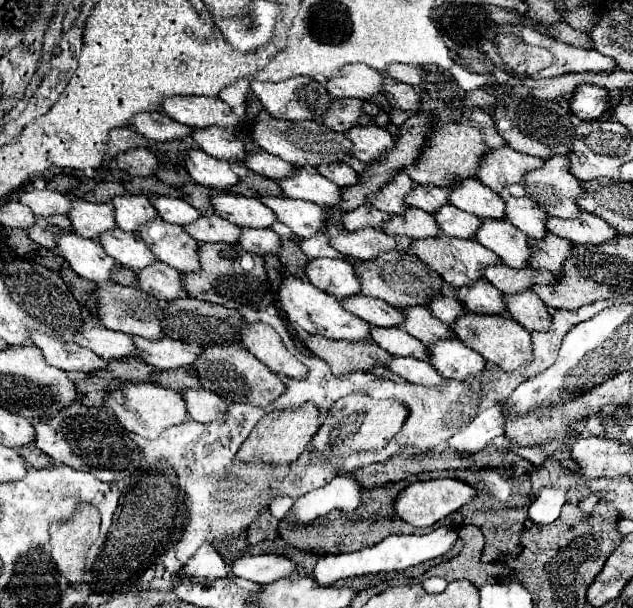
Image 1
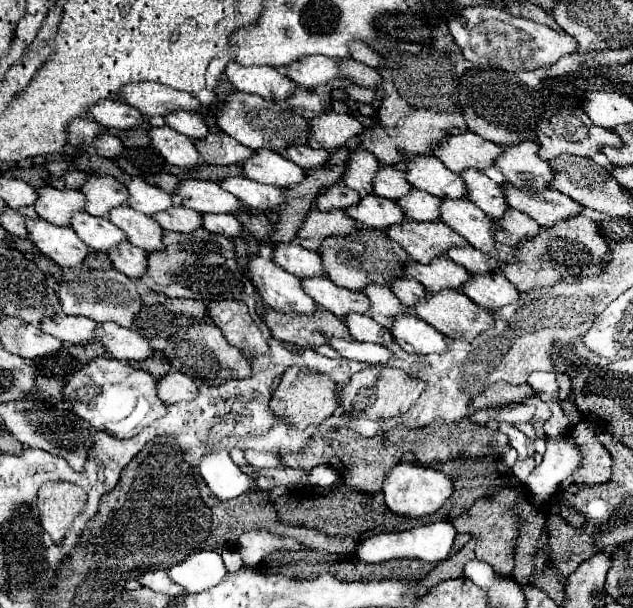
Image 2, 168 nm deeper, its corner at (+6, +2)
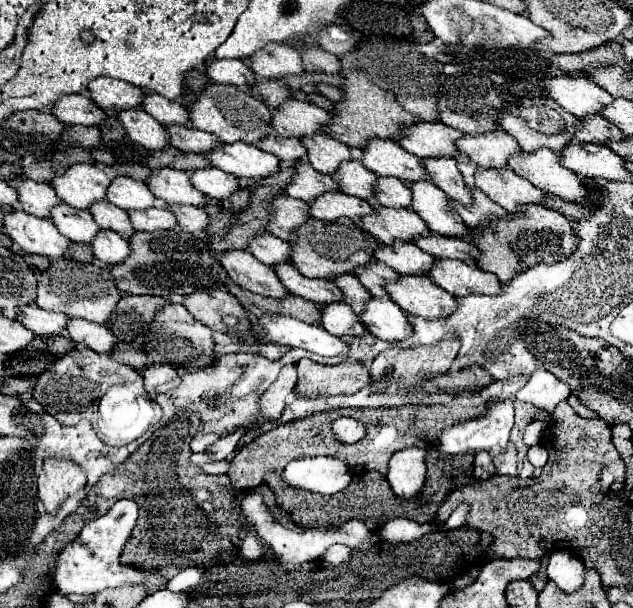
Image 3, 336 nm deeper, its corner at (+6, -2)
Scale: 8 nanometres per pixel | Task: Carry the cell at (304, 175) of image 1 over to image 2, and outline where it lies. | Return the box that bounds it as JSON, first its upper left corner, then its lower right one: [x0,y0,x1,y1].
[241,149,305,187]

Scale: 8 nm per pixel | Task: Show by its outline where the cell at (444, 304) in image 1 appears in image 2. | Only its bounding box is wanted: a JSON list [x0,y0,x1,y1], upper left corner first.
[389,277,425,307]

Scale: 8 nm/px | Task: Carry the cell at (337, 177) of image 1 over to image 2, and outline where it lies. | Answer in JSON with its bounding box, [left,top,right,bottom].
[285,145,329,169]

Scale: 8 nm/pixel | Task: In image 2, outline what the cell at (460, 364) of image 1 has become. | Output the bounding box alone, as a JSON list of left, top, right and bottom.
[389,313,447,353]

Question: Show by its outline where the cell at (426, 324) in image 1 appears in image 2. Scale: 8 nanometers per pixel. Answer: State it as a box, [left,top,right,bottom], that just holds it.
[361,285,405,327]

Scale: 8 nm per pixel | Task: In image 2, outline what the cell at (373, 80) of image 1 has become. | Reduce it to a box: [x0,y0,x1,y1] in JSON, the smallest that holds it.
[279,55,339,89]

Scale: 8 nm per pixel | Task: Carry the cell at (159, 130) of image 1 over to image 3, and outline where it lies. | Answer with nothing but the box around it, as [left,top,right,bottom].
[51,95,107,127]

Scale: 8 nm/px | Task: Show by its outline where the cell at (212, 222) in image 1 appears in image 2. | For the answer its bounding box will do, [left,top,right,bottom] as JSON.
[151,207,201,233]

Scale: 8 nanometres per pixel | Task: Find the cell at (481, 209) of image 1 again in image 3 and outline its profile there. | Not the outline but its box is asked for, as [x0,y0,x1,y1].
[363,139,427,183]

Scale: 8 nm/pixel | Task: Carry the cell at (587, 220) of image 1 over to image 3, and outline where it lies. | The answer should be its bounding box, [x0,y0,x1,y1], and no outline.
[475,169,547,215]

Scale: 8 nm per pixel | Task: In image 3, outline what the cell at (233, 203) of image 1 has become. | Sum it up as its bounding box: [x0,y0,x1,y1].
[147,169,207,207]

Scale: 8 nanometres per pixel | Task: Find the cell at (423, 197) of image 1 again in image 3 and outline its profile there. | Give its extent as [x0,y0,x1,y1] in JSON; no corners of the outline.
[333,161,377,199]

